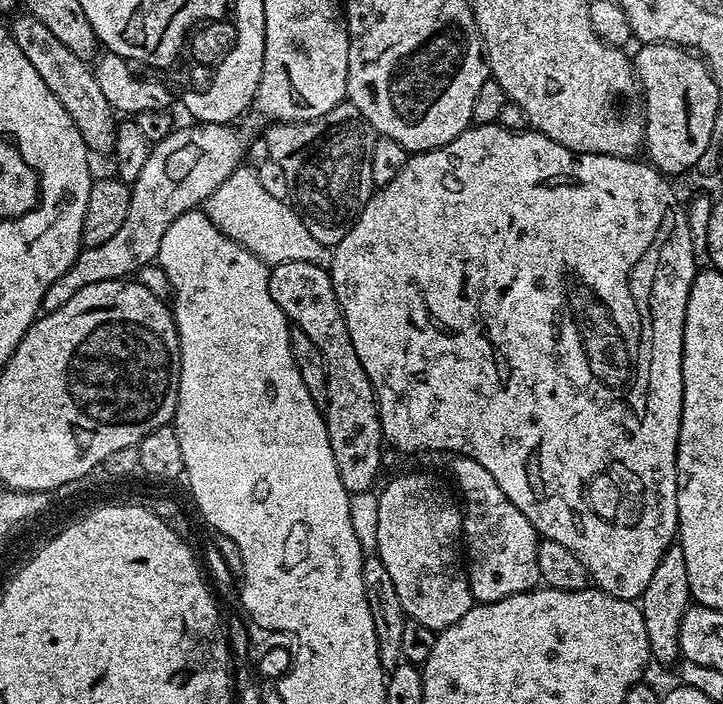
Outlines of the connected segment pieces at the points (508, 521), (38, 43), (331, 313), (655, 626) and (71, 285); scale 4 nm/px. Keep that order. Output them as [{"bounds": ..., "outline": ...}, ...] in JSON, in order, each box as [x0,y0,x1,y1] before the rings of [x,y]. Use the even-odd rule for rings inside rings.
[{"bounds":[452,456,538,604],"outline":[[[465,456],[453,459],[452,472],[460,487],[464,527],[462,544],[466,549],[466,571],[473,601],[489,604],[507,596],[529,592],[537,587],[538,533],[532,523],[498,490],[498,482],[484,467]]]},{"bounds":[10,14,118,153],"outline":[[[27,14],[19,15],[13,15],[13,20],[10,20],[10,31],[18,50],[22,50],[26,58],[30,58],[30,66],[34,66],[34,70],[38,70],[38,78],[46,82],[46,90],[50,90],[50,94],[54,94],[54,98],[62,102],[66,114],[74,118],[74,126],[78,126],[78,134],[82,134],[89,153],[111,153],[115,146],[118,116],[102,95],[89,61],[78,58],[74,50],[68,49],[63,42],[58,42],[54,33],[44,23],[38,22],[38,18]]]},{"bounds":[268,262,380,494],"outline":[[[314,262],[273,264],[268,273],[268,289],[270,298],[278,302],[289,321],[322,350],[328,391],[328,437],[342,486],[349,494],[369,491],[380,472],[380,409],[376,406],[376,391],[372,389],[370,378],[366,370],[362,370],[358,354],[354,354],[354,342],[350,342],[350,330],[346,330],[344,315],[334,294],[332,273],[325,265]]]},{"bounds":[638,542,691,665],"outline":[[[674,542],[662,554],[662,562],[658,562],[646,590],[638,601],[642,622],[646,622],[648,651],[655,663],[657,660],[660,664],[675,665],[681,659],[680,626],[691,600],[690,578],[686,578],[686,554],[682,554],[680,543]]]},{"bounds":[40,122,244,313],"outline":[[[199,122],[189,123],[189,128],[177,127],[175,132],[171,132],[162,142],[151,145],[151,152],[146,158],[146,164],[142,168],[141,174],[136,181],[130,184],[132,193],[130,194],[130,211],[122,221],[120,229],[114,233],[114,238],[102,246],[84,248],[76,256],[76,263],[72,264],[51,286],[46,290],[46,294],[40,303],[41,313],[58,310],[58,306],[66,306],[82,290],[82,286],[90,286],[103,280],[122,280],[139,273],[141,268],[153,263],[160,255],[162,246],[162,234],[170,230],[170,222],[177,220],[182,214],[199,209],[234,174],[234,170],[241,167],[244,156],[244,136],[232,124],[201,124]]]}]

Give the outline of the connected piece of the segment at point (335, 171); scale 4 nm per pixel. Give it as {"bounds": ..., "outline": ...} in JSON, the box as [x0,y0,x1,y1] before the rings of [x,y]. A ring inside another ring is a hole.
{"bounds":[264,102,378,246],"outline":[[[347,102],[334,106],[330,114],[322,114],[316,120],[303,120],[297,124],[273,123],[269,128],[272,129],[264,136],[264,144],[268,147],[267,159],[278,162],[278,166],[282,166],[286,173],[291,199],[306,230],[310,230],[318,242],[335,246],[356,225],[356,219],[372,197],[374,185],[370,178],[370,154],[374,150],[378,134],[370,122],[366,122],[358,106]]]}

